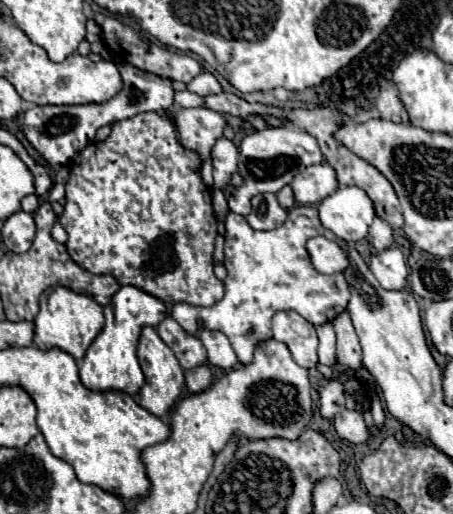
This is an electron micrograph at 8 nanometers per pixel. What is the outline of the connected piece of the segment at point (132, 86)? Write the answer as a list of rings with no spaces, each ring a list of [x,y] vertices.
[[[119,64],[123,86],[121,90],[103,104],[75,104],[75,106],[33,106],[25,112],[23,132],[29,144],[49,162],[67,164],[73,160],[87,144],[93,142],[95,132],[101,126],[133,118],[141,112],[161,112],[173,108],[173,86],[171,80],[159,78],[155,74],[133,68],[131,64]]]

